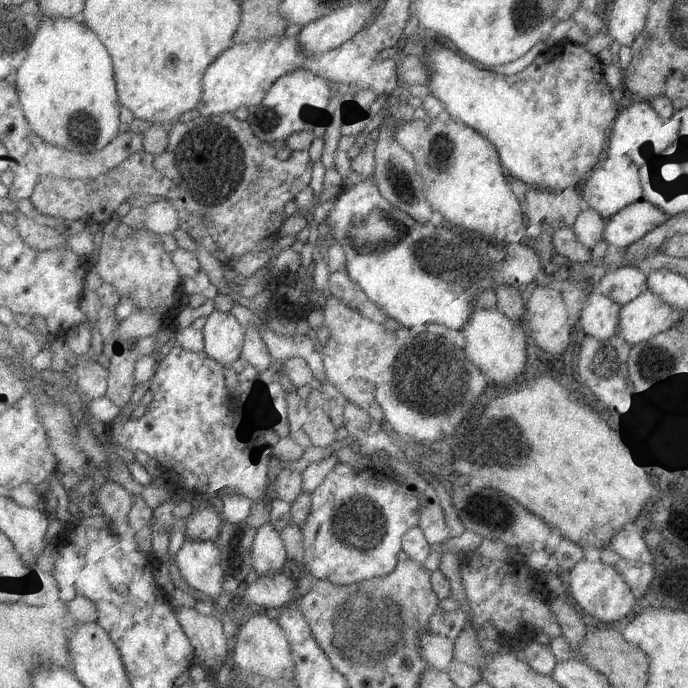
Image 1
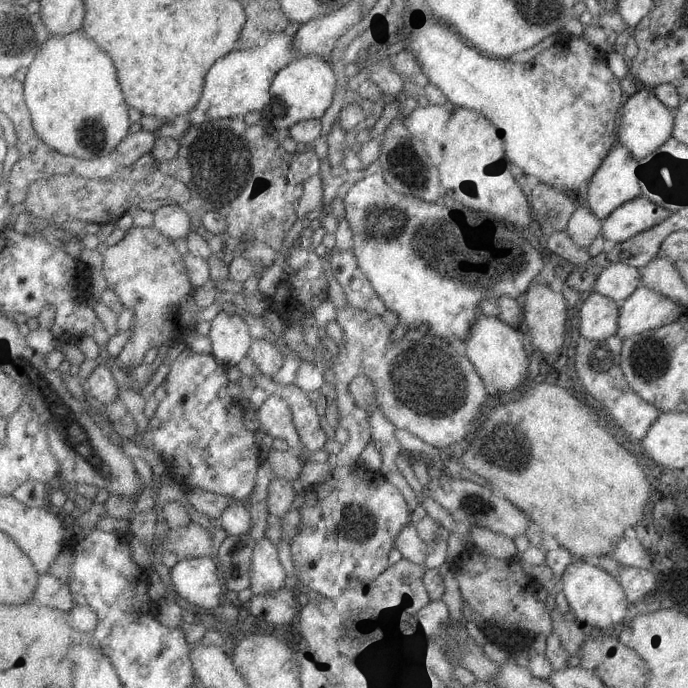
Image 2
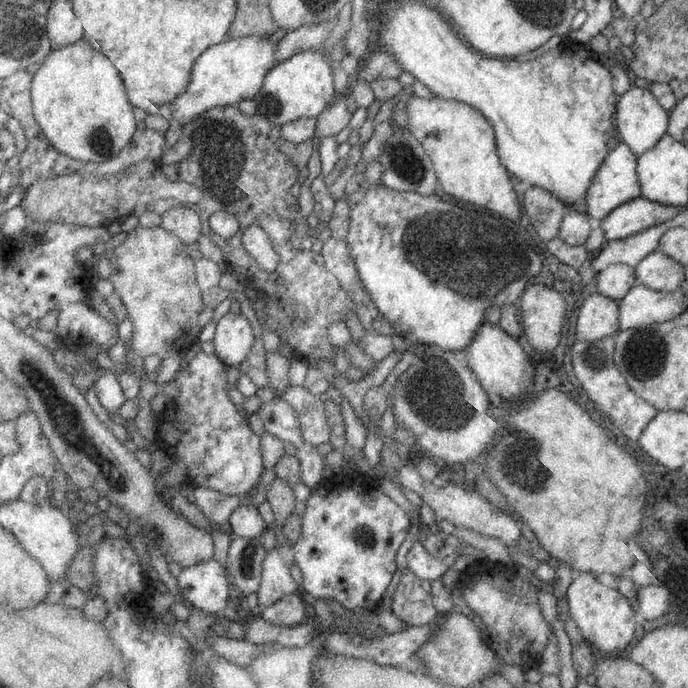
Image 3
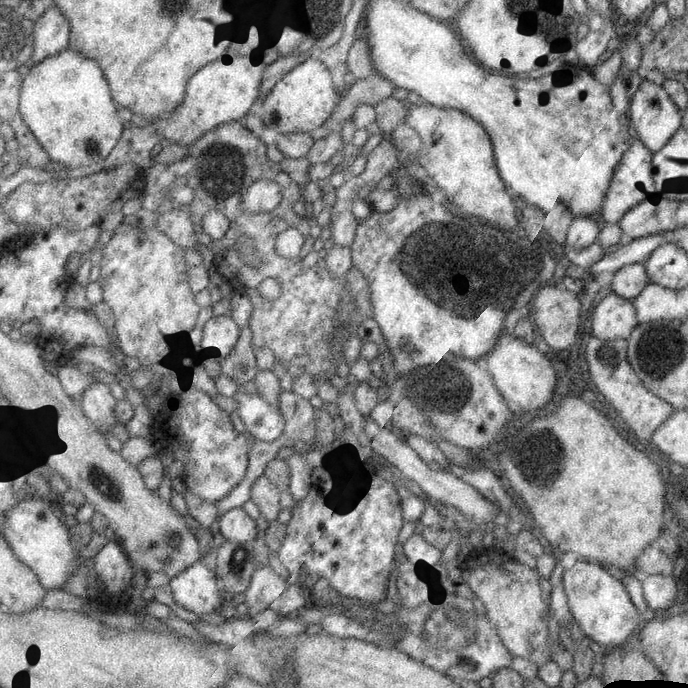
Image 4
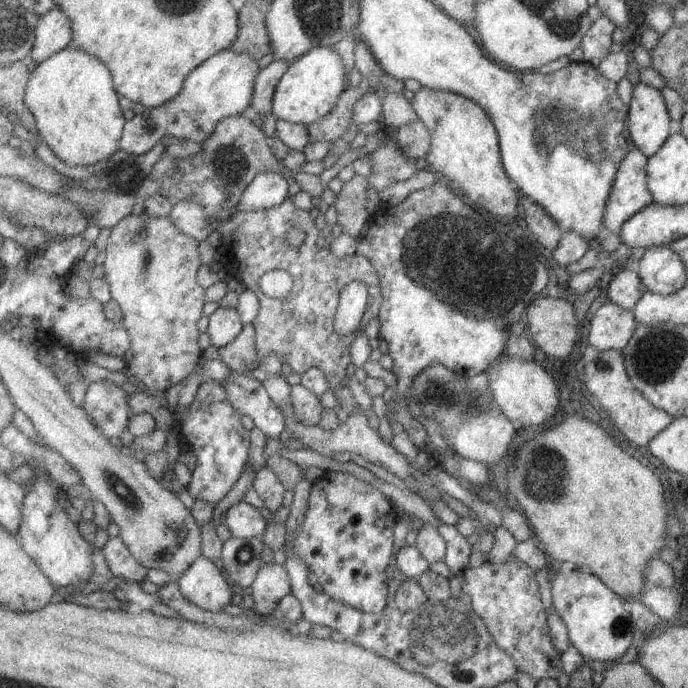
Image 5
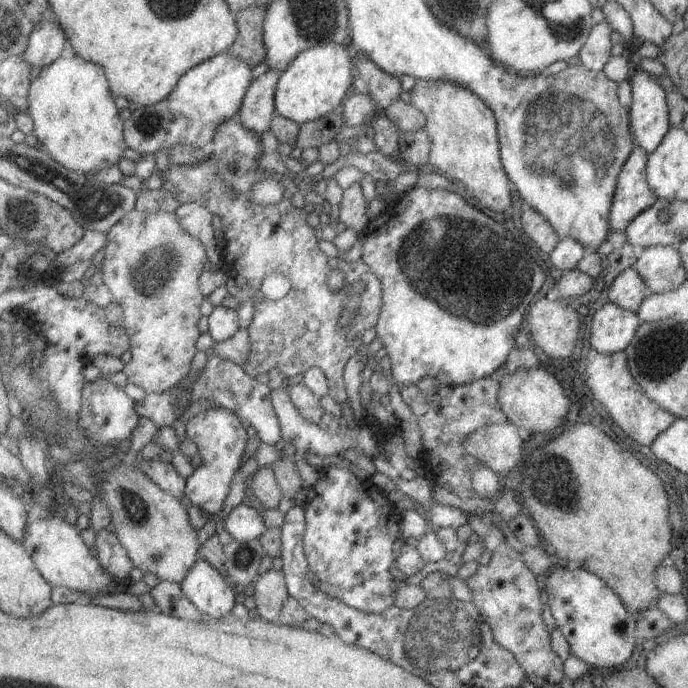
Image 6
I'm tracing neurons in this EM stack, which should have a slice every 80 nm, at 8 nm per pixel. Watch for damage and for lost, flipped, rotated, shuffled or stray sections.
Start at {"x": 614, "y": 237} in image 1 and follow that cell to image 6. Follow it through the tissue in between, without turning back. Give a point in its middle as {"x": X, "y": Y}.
{"x": 646, "y": 230}

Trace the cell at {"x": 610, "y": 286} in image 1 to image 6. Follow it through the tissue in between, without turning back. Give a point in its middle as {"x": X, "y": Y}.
{"x": 627, "y": 290}

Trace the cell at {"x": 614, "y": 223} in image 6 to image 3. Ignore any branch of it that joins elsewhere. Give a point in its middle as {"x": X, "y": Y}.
{"x": 615, "y": 183}

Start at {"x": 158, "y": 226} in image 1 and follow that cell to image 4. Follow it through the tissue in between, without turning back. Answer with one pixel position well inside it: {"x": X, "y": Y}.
{"x": 178, "y": 224}

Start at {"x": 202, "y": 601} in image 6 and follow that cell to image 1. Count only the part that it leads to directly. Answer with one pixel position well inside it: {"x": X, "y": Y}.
{"x": 202, "y": 563}

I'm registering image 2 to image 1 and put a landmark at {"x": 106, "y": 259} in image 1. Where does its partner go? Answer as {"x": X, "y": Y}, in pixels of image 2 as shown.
{"x": 113, "y": 260}

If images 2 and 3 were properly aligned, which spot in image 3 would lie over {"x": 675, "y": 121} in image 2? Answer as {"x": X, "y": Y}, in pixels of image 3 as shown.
{"x": 669, "y": 120}

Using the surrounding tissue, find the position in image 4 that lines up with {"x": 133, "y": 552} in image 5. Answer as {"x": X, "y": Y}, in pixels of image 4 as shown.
{"x": 128, "y": 560}

